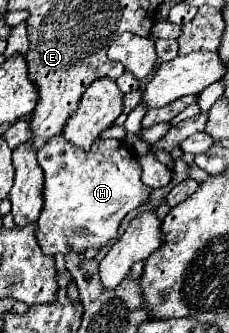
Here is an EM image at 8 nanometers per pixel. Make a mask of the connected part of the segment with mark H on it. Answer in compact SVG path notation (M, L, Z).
M58 135L38 151L38 163L44 169L46 183L36 239L42 251L52 257L72 251L82 253L92 247L102 251L118 237L120 221L152 193L152 189L142 183L136 155L116 139L98 139L92 149L84 153Z

